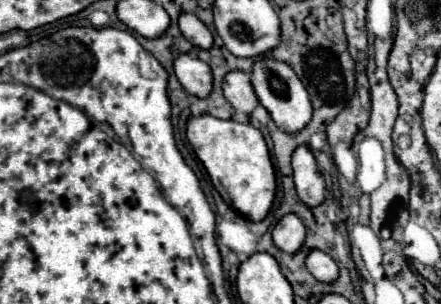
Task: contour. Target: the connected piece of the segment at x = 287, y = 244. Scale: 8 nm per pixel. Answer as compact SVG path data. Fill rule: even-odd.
M286 213L272 231L272 239L276 243L278 249L282 249L284 253L296 253L306 237L306 227L300 221L298 215L294 213Z

